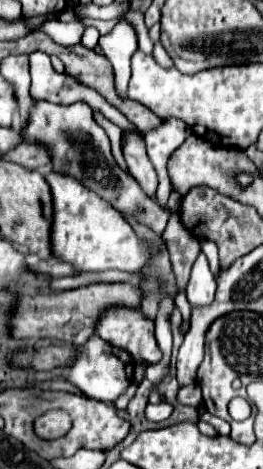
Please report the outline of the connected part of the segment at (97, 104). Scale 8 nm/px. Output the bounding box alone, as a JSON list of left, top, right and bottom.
[31,53,143,135]

